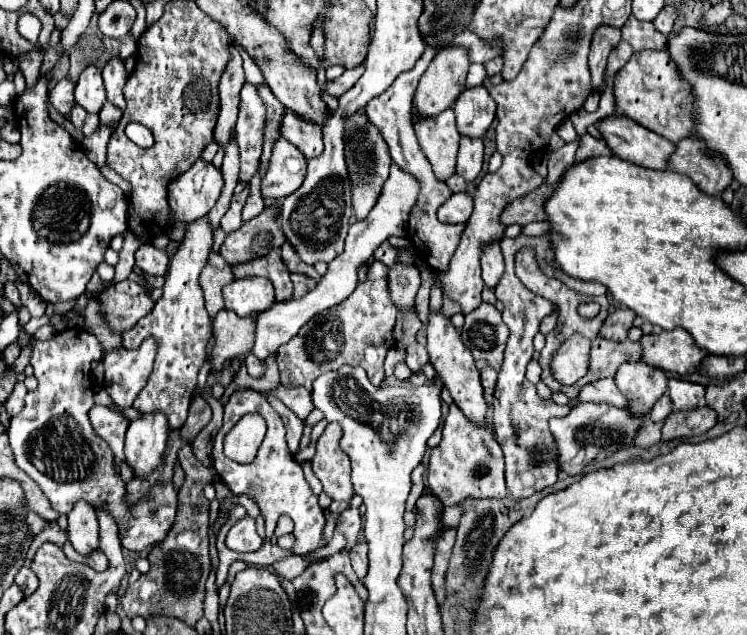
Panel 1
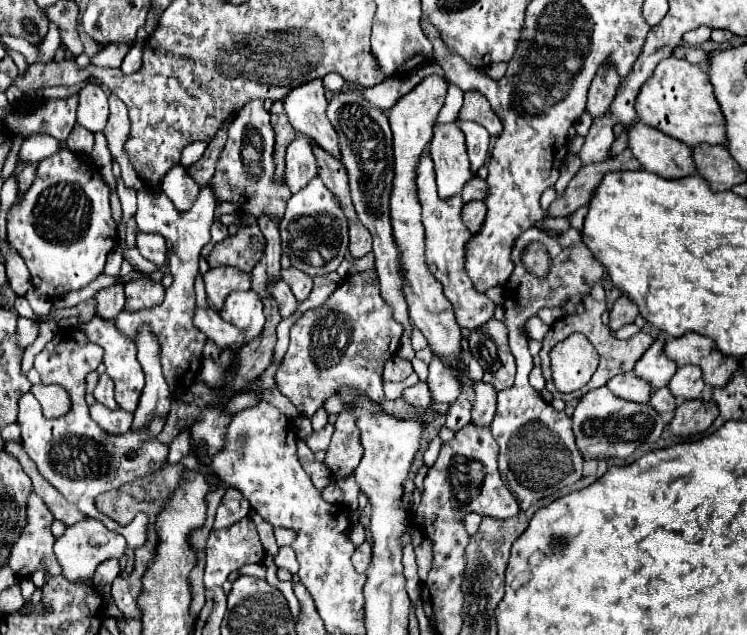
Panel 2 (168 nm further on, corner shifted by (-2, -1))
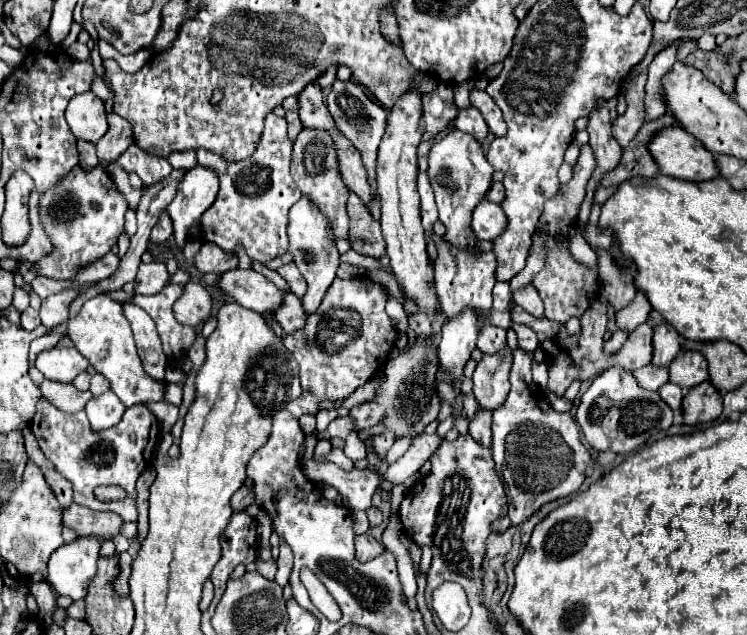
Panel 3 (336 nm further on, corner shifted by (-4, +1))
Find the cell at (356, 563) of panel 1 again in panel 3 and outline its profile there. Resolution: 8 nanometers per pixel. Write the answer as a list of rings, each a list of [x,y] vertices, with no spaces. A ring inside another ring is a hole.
[[[360,534],[356,536],[356,558],[360,562],[368,562],[384,552],[384,546],[370,534]]]

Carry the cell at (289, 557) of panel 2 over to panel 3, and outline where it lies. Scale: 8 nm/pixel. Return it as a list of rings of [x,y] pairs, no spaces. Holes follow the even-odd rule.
[[[280,540],[280,556],[278,556],[278,574],[276,574],[276,582],[280,584],[280,586],[284,586],[286,582],[288,582],[288,578],[290,578],[290,572],[292,572],[292,564],[294,564],[294,558],[292,558],[292,550],[290,550],[290,546],[284,542],[284,540]]]

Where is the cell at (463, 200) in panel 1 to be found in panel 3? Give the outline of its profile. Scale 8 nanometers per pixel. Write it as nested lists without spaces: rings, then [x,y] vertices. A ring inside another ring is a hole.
[[[482,200],[472,214],[472,230],[480,240],[494,240],[506,226],[502,208],[490,200]]]

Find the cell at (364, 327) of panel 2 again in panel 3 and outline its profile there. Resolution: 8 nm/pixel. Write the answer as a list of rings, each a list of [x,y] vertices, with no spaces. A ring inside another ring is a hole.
[[[356,276],[350,280],[336,278],[328,288],[328,294],[324,296],[316,314],[310,314],[306,318],[304,328],[284,336],[284,346],[294,354],[296,362],[300,364],[302,394],[300,398],[288,402],[286,406],[290,414],[294,414],[294,418],[300,418],[304,414],[314,416],[320,410],[318,408],[320,402],[324,400],[344,400],[358,386],[366,384],[384,368],[384,364],[388,362],[388,354],[394,348],[394,342],[398,338],[398,330],[394,330],[394,322],[386,314],[386,302],[388,302],[386,290],[380,284],[372,282],[368,276]]]

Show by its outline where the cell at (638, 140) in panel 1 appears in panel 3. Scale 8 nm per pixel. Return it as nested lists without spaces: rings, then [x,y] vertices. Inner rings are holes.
[[[678,126],[658,130],[648,142],[648,152],[664,176],[702,182],[718,174],[712,152]]]

